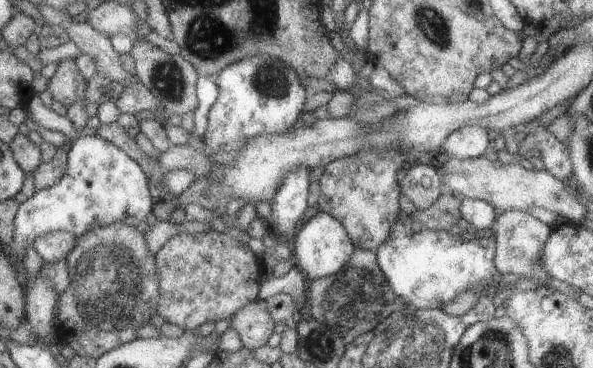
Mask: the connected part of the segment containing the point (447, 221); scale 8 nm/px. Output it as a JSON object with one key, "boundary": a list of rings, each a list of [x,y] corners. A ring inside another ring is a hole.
{"boundary":[[[445,192],[434,201],[432,206],[424,210],[415,209],[414,212],[409,215],[406,214],[406,216],[411,221],[417,220],[420,222],[423,228],[446,231],[460,220],[460,205],[460,198],[455,198],[452,194]]]}

